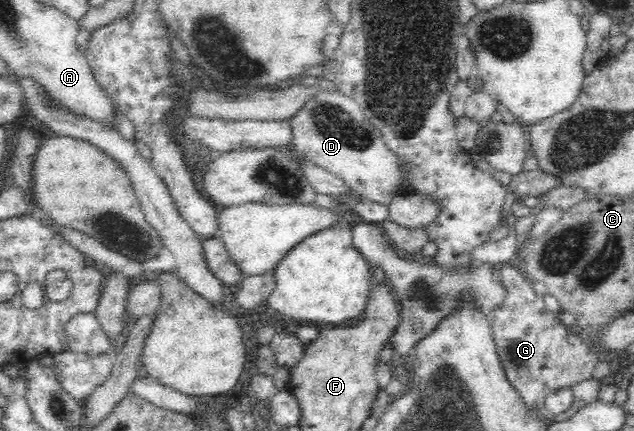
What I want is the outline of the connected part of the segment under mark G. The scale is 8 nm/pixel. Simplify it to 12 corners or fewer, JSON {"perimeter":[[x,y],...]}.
{"perimeter":[[515,262],[486,317],[529,409],[591,377],[599,352],[546,309]]}

